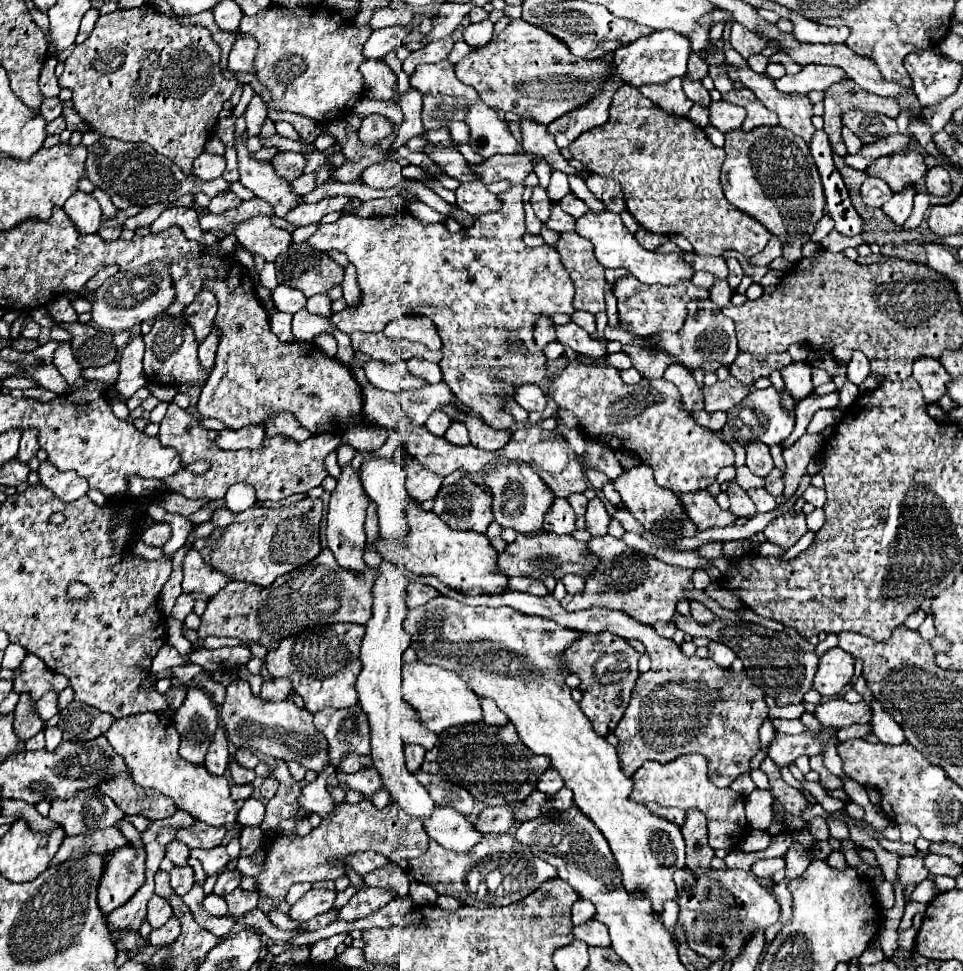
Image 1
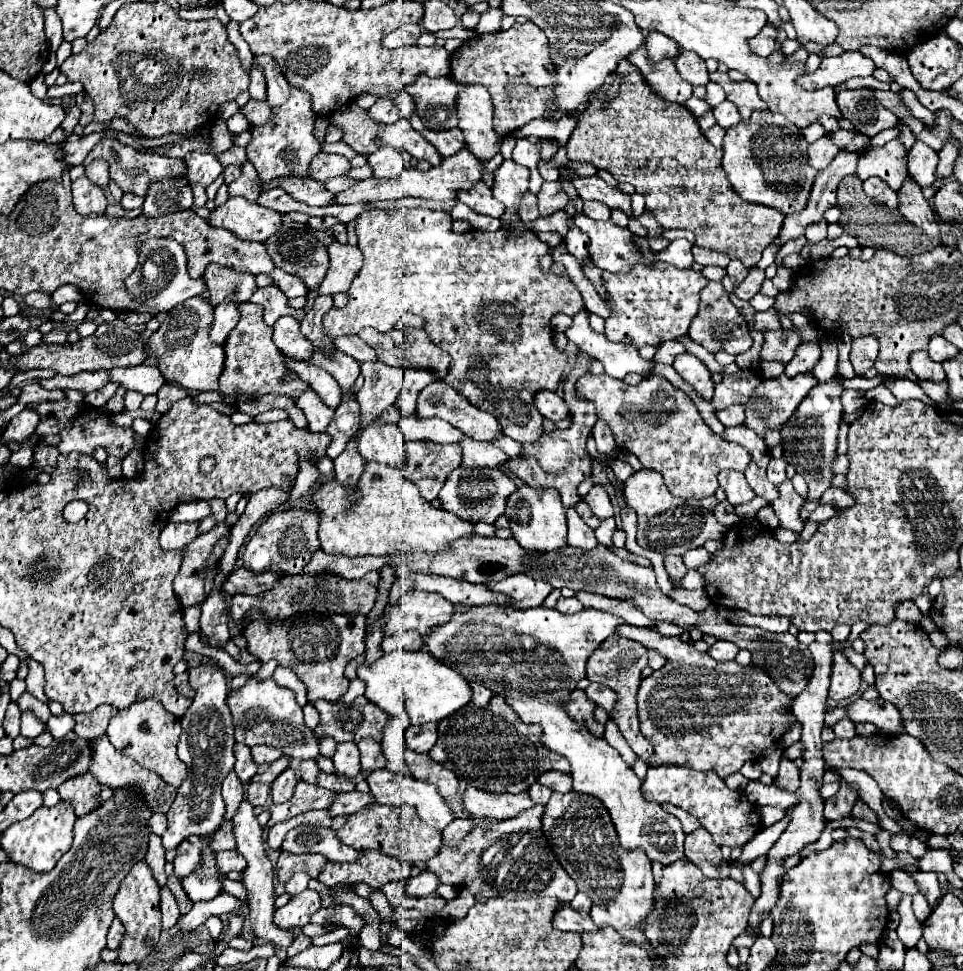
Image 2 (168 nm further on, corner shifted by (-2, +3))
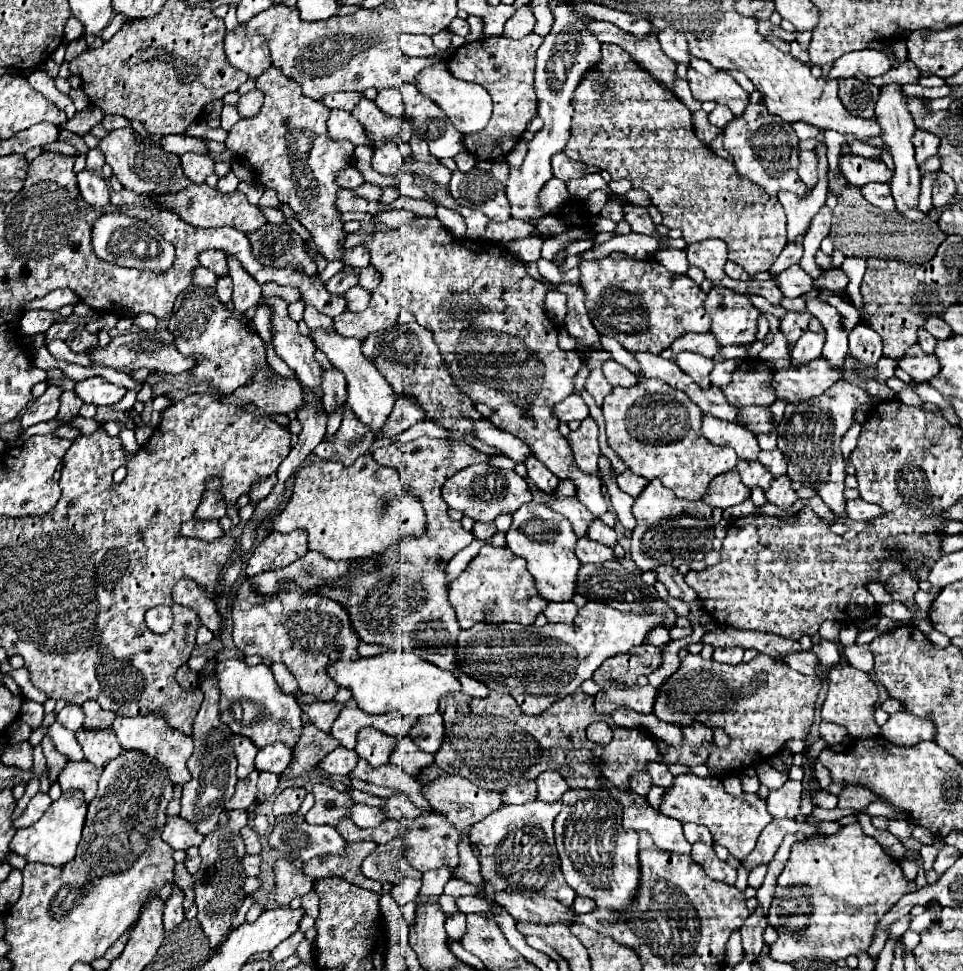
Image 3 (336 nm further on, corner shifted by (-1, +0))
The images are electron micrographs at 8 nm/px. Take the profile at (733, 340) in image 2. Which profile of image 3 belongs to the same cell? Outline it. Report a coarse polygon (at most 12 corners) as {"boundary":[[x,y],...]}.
{"boundary":[[714,286],[706,296],[720,346],[756,340],[758,310],[742,294]]}

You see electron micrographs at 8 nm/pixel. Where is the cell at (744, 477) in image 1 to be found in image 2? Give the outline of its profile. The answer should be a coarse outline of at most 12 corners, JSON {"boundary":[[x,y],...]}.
{"boundary":[[587,373],[617,449],[677,497],[715,495],[751,455],[665,377]]}

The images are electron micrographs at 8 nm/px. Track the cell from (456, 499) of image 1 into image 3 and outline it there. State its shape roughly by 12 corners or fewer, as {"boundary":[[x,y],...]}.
{"boundary":[[474,464],[442,498],[474,522],[494,522],[532,500],[514,470]]}

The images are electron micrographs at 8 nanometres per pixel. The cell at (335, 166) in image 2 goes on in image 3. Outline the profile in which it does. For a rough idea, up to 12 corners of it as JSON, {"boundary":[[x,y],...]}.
{"boundary":[[354,166],[338,172],[340,188],[350,190],[364,184],[362,174]]}

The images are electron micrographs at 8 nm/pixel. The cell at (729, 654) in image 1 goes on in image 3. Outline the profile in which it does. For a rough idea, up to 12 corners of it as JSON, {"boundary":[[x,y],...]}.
{"boundary":[[716,648],[712,658],[724,664],[740,664],[744,648]]}

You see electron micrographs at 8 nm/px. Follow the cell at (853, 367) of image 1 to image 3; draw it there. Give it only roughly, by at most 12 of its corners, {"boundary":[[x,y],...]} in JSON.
{"boundary":[[866,324],[850,336],[850,356],[862,366],[882,358],[882,340]]}

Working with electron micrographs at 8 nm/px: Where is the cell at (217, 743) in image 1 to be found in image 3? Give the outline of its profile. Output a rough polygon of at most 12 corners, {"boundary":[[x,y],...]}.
{"boundary":[[228,810],[198,846],[196,918],[212,948],[246,898],[240,828]]}

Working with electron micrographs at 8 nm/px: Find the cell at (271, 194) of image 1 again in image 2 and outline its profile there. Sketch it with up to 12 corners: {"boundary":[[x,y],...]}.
{"boundary":[[275,181],[293,199],[327,207],[335,193],[315,181]]}

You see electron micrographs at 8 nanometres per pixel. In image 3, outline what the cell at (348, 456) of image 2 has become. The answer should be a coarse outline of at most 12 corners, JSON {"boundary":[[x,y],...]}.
{"boundary":[[346,408],[340,430],[314,454],[350,466],[374,434]]}

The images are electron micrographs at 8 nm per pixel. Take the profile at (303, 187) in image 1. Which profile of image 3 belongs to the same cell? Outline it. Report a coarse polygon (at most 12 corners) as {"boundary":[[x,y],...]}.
{"boundary":[[364,182],[362,188],[354,188],[358,196],[379,201],[382,190],[375,184]]}

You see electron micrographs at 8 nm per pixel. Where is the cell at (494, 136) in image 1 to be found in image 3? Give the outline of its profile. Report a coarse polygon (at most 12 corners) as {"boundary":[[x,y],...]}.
{"boundary":[[424,68],[416,86],[462,134],[486,128],[490,94],[454,78]]}

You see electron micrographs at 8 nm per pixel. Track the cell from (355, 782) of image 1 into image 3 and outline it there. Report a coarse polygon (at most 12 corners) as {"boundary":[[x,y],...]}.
{"boundary":[[374,728],[358,732],[354,750],[360,758],[378,768],[398,740]]}

